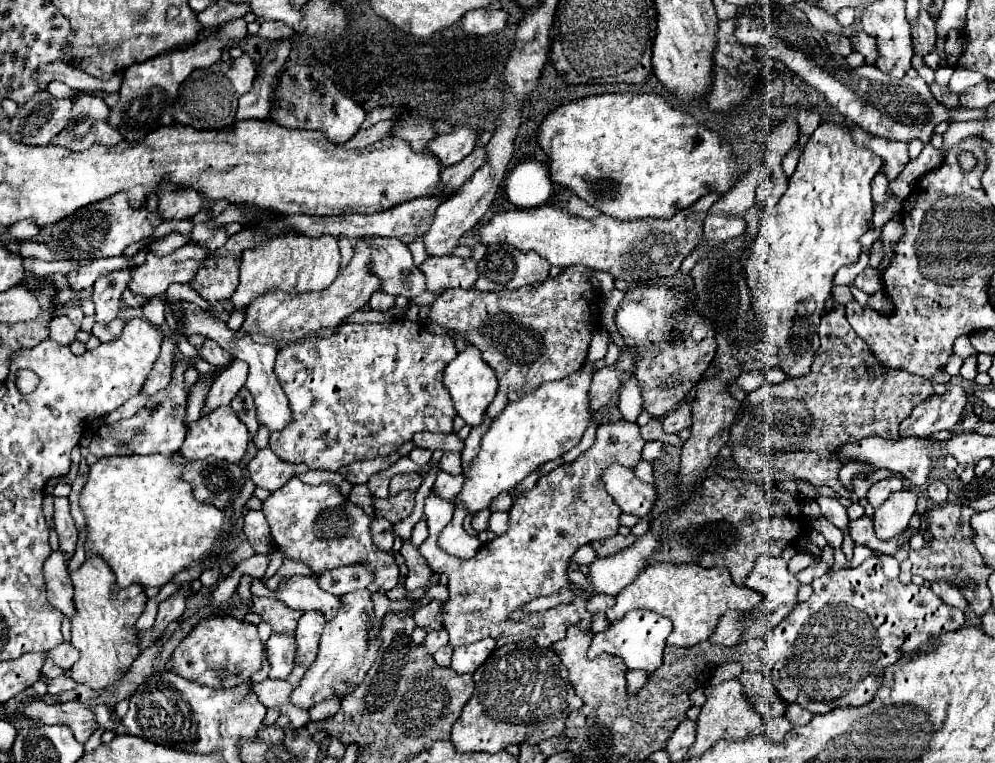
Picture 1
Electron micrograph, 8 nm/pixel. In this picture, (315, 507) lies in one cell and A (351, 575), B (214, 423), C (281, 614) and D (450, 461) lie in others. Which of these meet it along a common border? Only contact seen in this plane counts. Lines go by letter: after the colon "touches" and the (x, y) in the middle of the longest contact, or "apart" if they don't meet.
A: touches (351, 564)
B: apart
C: apart
D: apart

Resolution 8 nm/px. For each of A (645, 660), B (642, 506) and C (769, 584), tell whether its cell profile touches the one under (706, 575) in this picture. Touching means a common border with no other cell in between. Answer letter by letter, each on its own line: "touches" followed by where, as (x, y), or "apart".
A: touches (651, 611)
B: apart
C: touches (757, 595)

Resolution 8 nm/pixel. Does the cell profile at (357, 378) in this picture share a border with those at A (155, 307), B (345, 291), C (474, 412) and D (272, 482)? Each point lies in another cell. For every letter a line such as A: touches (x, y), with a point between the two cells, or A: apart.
A: apart
B: touches (289, 343)
C: touches (446, 387)
D: touches (288, 461)

